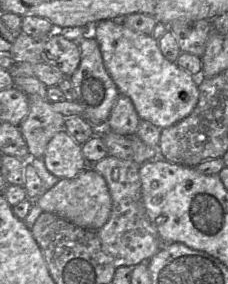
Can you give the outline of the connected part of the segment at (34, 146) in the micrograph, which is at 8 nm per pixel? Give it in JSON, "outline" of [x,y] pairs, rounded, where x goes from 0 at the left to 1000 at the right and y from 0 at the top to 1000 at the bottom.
{"outline":[[[118,335],[127,394],[83,440],[132,553],[189,556],[211,500],[281,454],[285,412],[232,387],[224,359],[167,335]]]}

